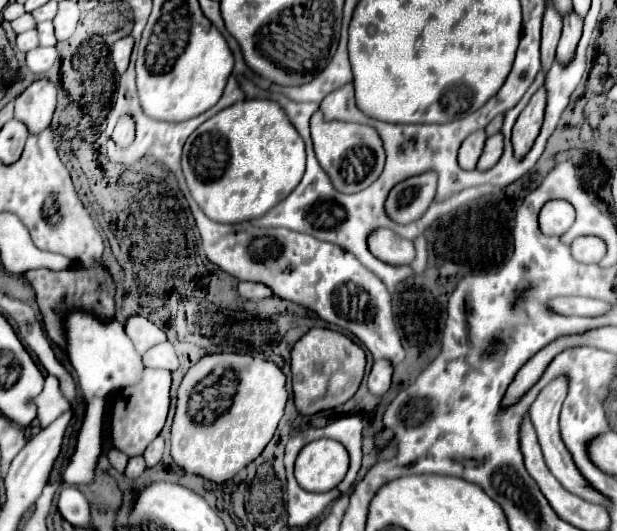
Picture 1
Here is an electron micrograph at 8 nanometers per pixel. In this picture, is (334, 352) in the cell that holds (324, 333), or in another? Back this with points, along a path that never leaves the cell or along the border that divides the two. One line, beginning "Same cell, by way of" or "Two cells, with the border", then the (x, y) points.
Same cell, by way of (331, 343)

